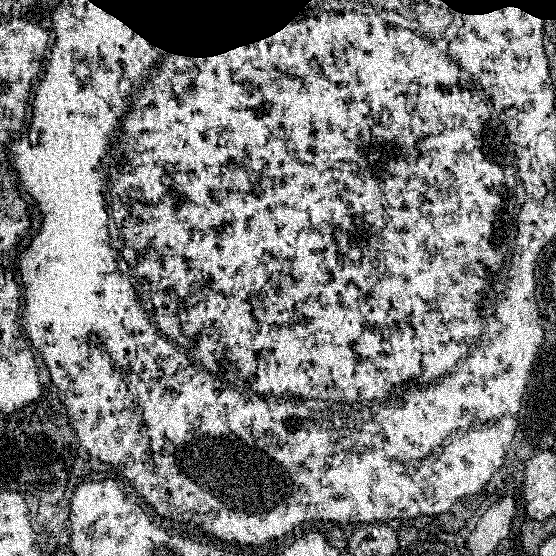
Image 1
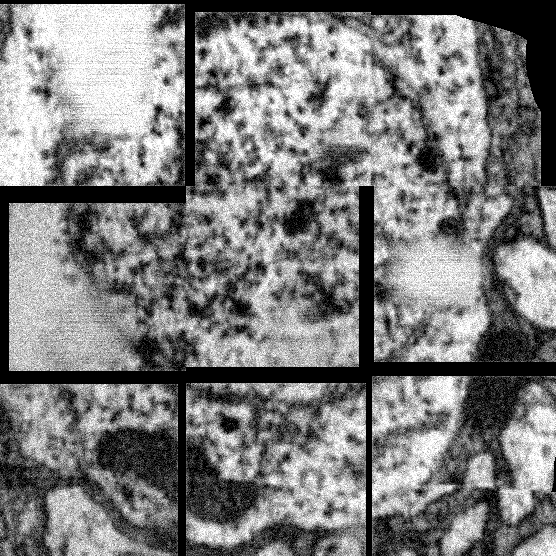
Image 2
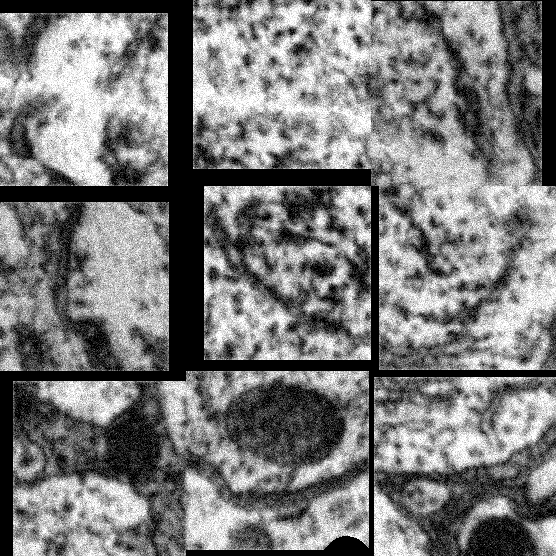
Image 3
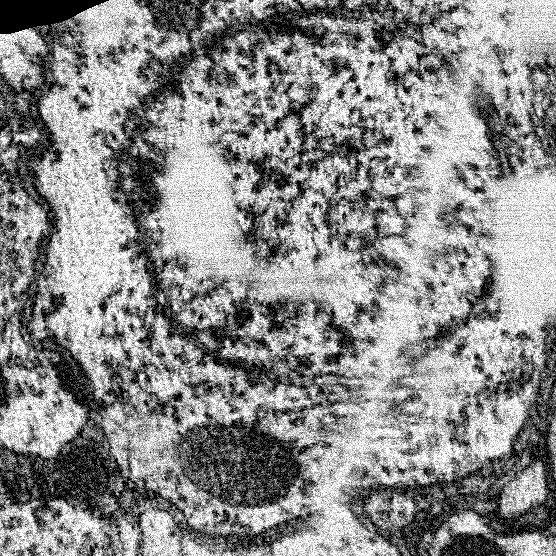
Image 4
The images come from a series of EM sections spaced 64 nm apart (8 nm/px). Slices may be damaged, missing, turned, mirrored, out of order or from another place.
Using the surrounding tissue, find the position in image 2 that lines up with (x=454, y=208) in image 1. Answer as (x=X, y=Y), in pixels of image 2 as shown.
(x=405, y=193)

